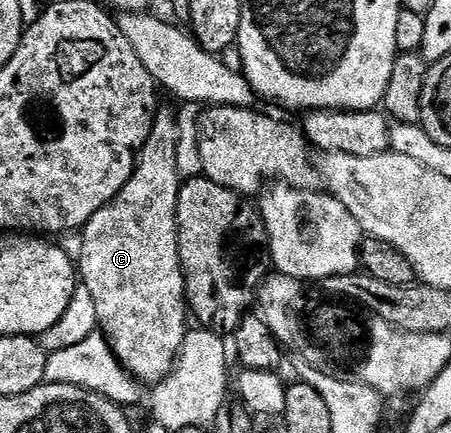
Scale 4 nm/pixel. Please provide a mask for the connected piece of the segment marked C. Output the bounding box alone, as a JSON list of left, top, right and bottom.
[78,106,190,385]

